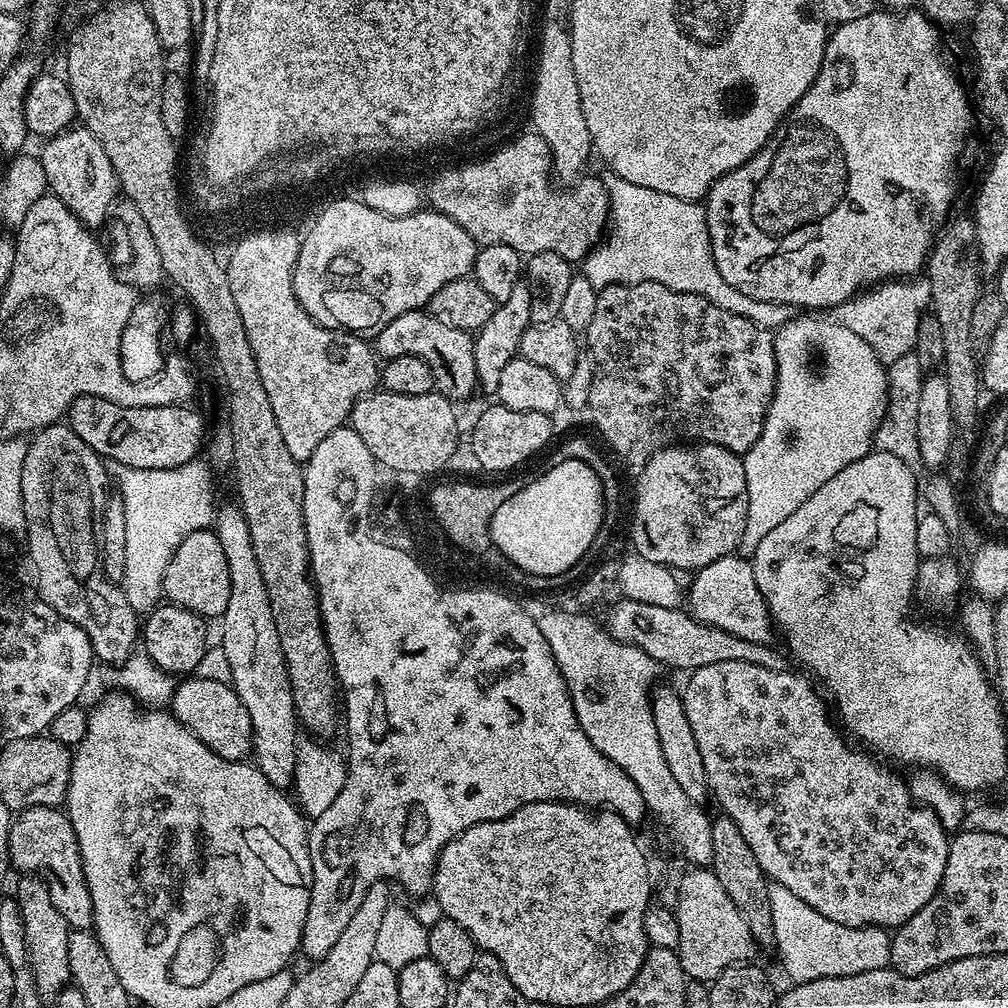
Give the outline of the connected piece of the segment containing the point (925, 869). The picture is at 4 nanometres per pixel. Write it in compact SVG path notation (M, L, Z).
M714 662L710 666L695 668L685 680L688 681L682 687L682 695L686 719L690 722L690 730L694 732L694 742L698 742L702 766L706 766L708 791L720 803L719 811L729 816L734 826L738 826L738 830L742 830L742 838L746 838L750 850L754 850L758 866L762 866L764 875L772 884L786 886L786 890L790 890L794 898L802 898L802 902L818 910L822 918L830 918L830 922L838 922L851 928L898 929L910 918L914 918L914 914L918 914L918 910L922 910L922 906L926 906L930 898L934 898L944 877L950 843L949 833L944 830L939 815L931 807L921 806L913 799L905 777L891 772L888 769L891 767L875 755L849 743L845 733L837 725L837 729L832 725L833 713L830 708L828 713L823 698L802 677L795 676L791 670L766 670L766 666L754 666L754 662Z

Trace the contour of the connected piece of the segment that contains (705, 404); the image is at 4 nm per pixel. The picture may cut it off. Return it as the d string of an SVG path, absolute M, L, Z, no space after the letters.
M658 282L640 284L611 284L599 289L596 294L594 318L590 318L590 326L586 333L586 351L592 355L596 363L594 386L590 390L587 411L592 412L592 424L600 431L600 436L621 456L635 466L643 466L658 450L671 448L681 442L699 442L701 444L717 444L731 452L743 454L758 442L764 425L764 415L768 413L768 403L776 389L776 355L774 354L774 336L761 324L750 322L750 318L742 318L742 314L730 314L730 310L722 310L722 306L714 300L707 300L698 294L670 290L670 286L662 286Z

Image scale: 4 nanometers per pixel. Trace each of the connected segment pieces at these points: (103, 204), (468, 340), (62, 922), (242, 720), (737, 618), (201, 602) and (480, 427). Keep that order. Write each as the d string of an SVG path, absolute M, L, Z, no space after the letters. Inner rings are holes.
M73 126L59 132L57 136L47 137L43 144L44 149L38 152L38 159L42 170L46 170L48 192L53 196L57 196L88 229L96 230L96 227L107 216L109 219L113 215L114 205L118 200L116 171L114 166L110 166L110 158L106 158L106 150L102 150L102 142L98 142L98 138L94 138L94 134L90 134L90 130L86 130L83 126Z
M417 310L398 314L386 327L381 328L374 336L374 351L381 361L417 356L430 366L434 374L435 391L448 397L453 402L461 402L478 388L476 367L474 366L473 333L454 330L454 326L445 326L428 315L427 311Z
M24 874L19 879L14 899L22 914L22 926L26 930L26 946L32 963L32 973L41 996L55 998L63 988L69 987L72 979L68 953L70 929L66 918L58 914L58 909L54 906L53 899L50 898L50 890L38 877Z
M199 674L189 675L187 678L181 679L177 683L176 689L172 691L170 711L182 726L189 728L207 748L214 750L214 754L227 760L244 762L249 759L252 751L250 714L246 714L246 706L242 706L242 698L238 698L236 689L232 687L231 683L223 684L214 678L202 678Z
M739 554L723 556L710 562L710 566L699 569L693 576L696 577L688 592L686 588L686 604L689 604L687 607L691 615L704 624L726 630L726 634L746 638L746 642L773 643L774 621L752 577L752 565L745 557Z
M202 528L192 532L174 550L166 566L163 599L205 618L223 617L226 602L230 602L230 570L226 566L226 554L222 554L222 542L218 542L215 531Z
M499 402L493 405L477 418L472 428L472 452L486 471L504 472L507 468L516 468L551 442L553 417L549 413L510 410Z

